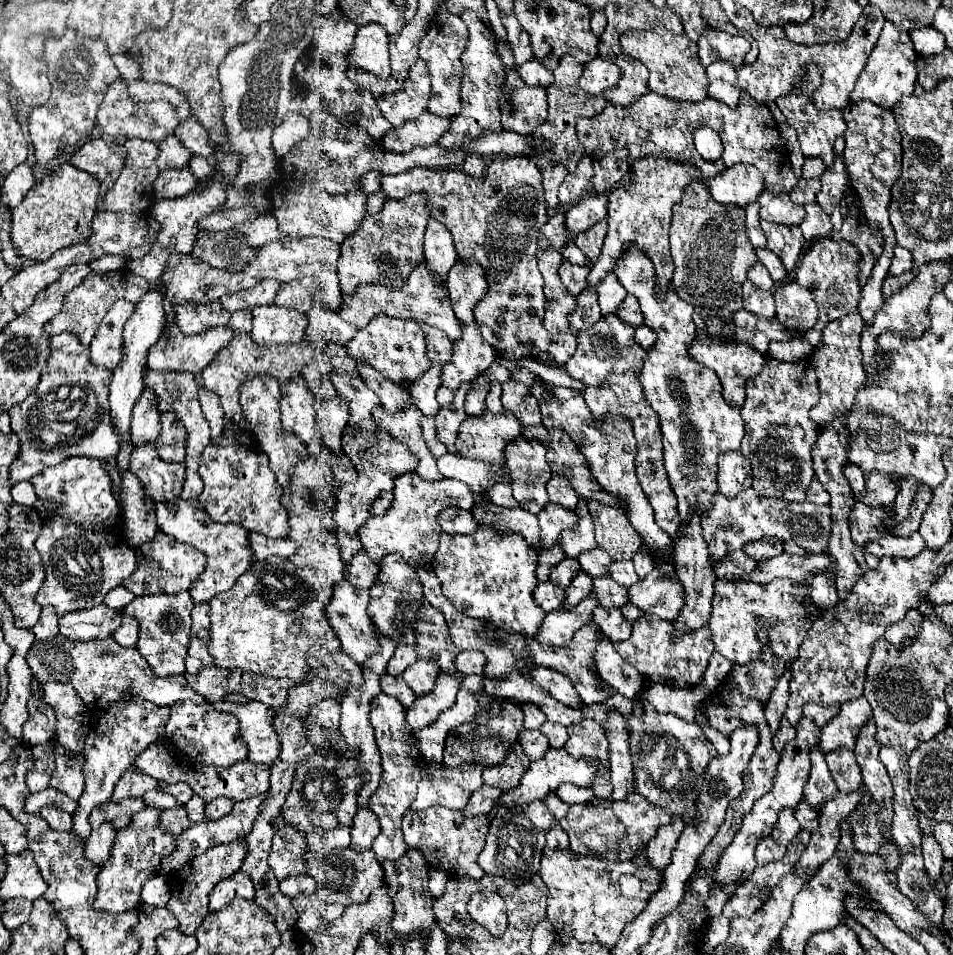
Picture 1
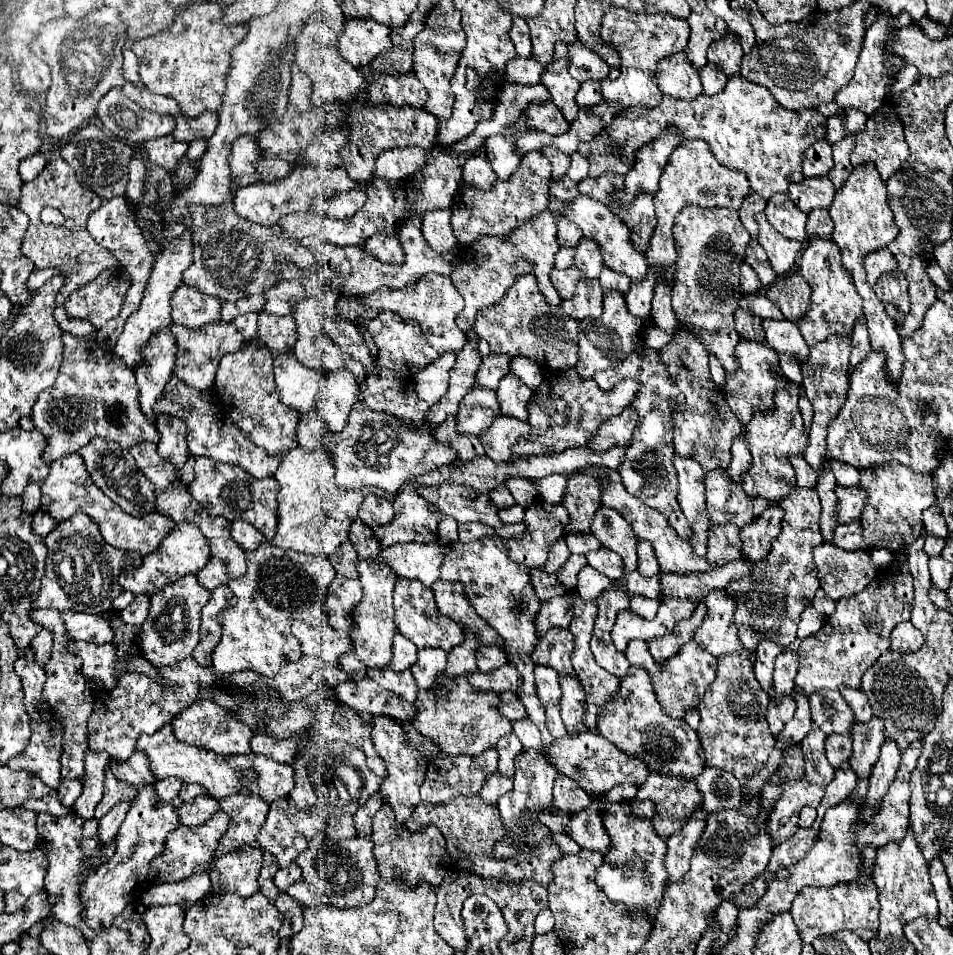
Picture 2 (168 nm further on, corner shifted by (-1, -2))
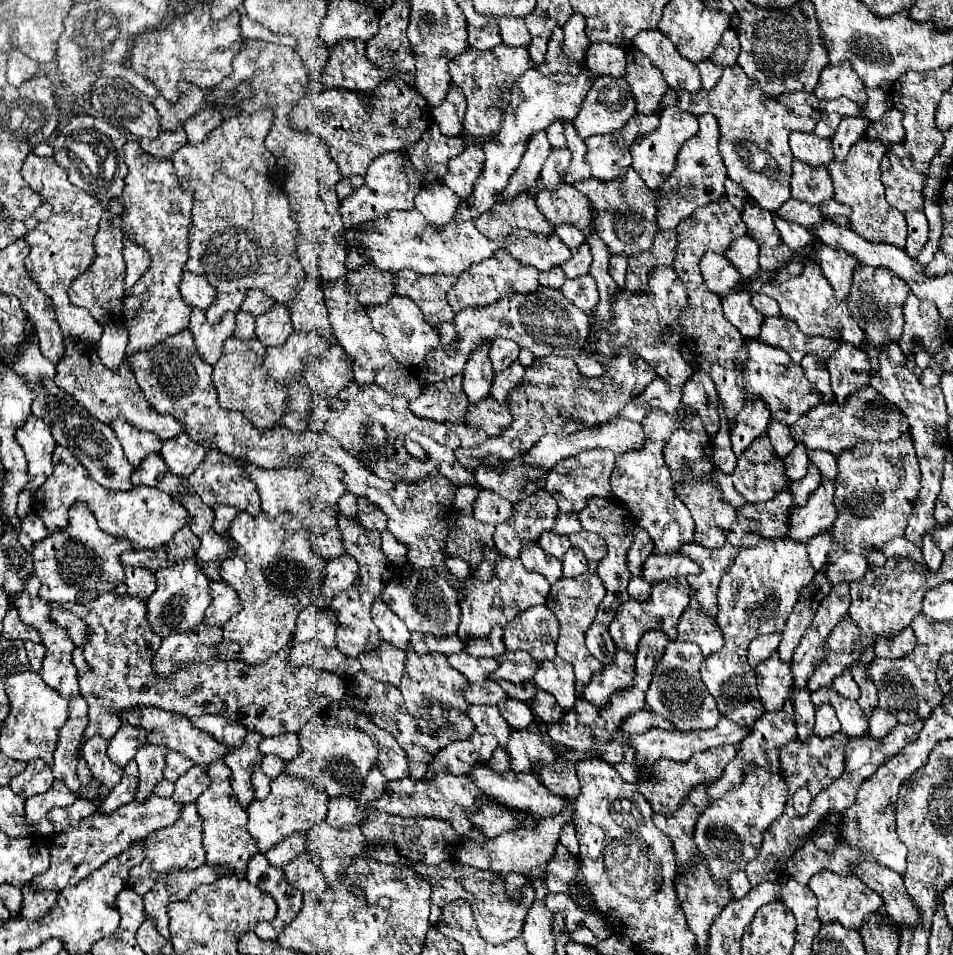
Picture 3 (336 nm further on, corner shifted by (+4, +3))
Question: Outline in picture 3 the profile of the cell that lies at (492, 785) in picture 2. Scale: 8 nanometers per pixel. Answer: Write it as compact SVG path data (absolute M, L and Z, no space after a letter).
M497 747L495 753L493 753L493 757L489 759L489 765L491 765L491 769L495 769L497 773L507 773L507 771L509 771L509 753L507 753L507 749Z

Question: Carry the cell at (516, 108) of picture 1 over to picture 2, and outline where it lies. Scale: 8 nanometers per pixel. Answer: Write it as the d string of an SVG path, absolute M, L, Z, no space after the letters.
M530 102L526 108L526 128L528 130L542 130L550 136L564 134L568 130L568 122L560 114L560 110L548 102Z

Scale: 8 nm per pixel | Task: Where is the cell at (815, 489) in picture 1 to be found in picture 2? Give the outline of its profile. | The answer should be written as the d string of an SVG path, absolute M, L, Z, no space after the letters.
M790 456L790 462L792 462L794 470L796 470L798 486L800 488L816 488L818 474L814 472L814 468L810 468L810 464L806 464L806 460L802 456Z

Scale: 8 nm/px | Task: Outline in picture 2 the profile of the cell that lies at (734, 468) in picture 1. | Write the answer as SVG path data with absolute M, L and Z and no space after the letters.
M744 434L732 444L732 462L728 464L726 472L730 476L730 480L742 484L742 472L746 472L746 468L750 468L750 450L744 442Z

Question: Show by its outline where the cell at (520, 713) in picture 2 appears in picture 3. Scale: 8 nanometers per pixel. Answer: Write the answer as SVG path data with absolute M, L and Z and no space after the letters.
M487 679L483 685L471 683L465 691L461 691L461 695L465 697L467 703L485 703L485 705L497 705L499 701L507 699L501 685L491 679Z

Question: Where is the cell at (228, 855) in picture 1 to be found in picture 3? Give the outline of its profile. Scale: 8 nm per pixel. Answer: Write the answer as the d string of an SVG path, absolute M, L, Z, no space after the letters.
M247 731L245 743L241 747L229 749L229 755L225 757L225 765L231 769L233 791L245 809L253 801L251 773L261 765L261 753L257 749L257 745L261 743L261 737L263 735L257 735L255 731Z

